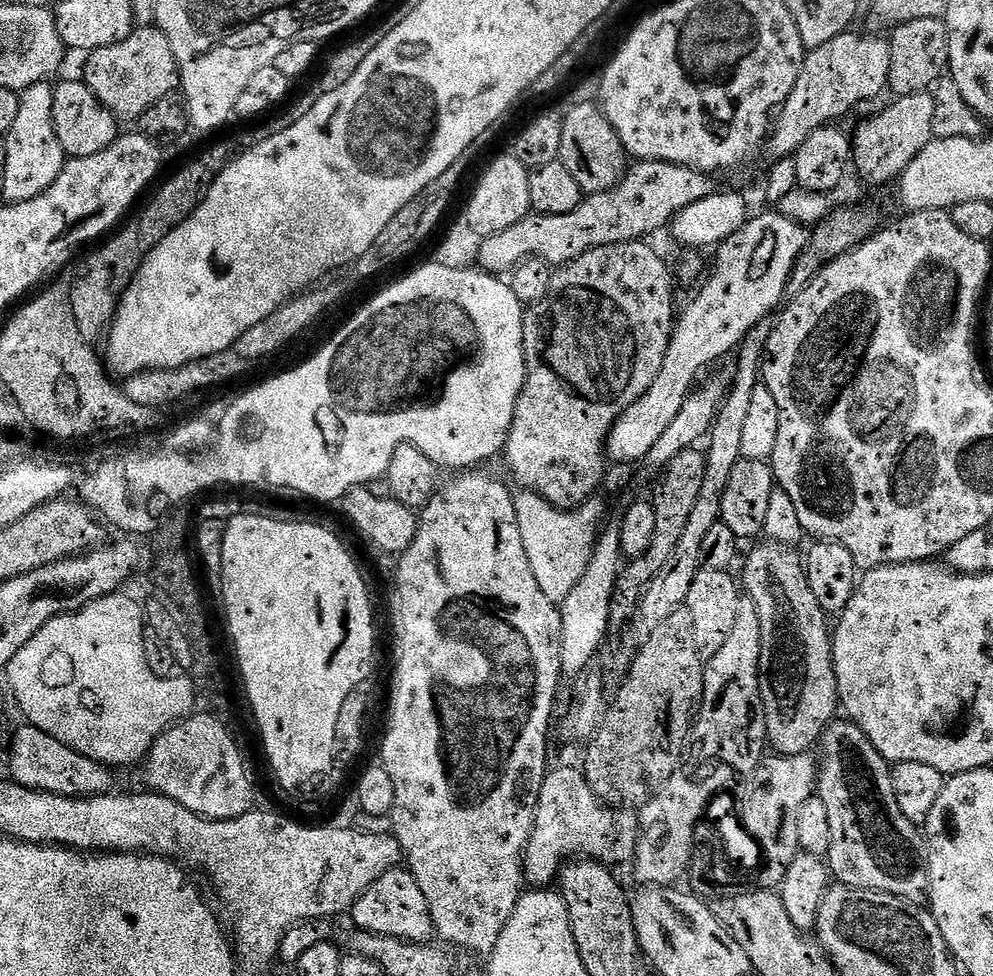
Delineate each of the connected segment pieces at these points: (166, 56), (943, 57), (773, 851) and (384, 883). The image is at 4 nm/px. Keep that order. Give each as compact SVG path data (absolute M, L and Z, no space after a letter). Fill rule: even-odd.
M155 26L137 27L126 42L87 53L85 60L83 83L120 122L139 121L146 110L169 99L178 88L174 50L170 50L170 42Z
M939 16L934 18L914 18L891 29L888 40L890 46L890 74L887 91L893 97L913 96L929 91L936 81L945 75L948 67L948 27Z
M765 755L752 775L747 777L748 801L743 801L738 823L752 832L752 848L756 855L756 868L752 872L752 885L757 890L772 890L784 879L786 870L800 852L798 834L793 830L801 806L816 792L818 764L811 755Z
M407 870L388 872L378 882L374 882L352 904L350 917L357 929L374 936L385 936L394 940L404 940L407 944L423 944L433 935L432 919L418 884Z

